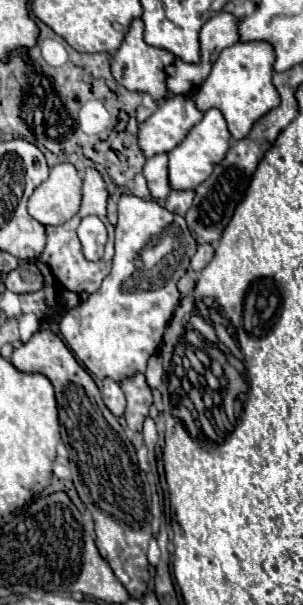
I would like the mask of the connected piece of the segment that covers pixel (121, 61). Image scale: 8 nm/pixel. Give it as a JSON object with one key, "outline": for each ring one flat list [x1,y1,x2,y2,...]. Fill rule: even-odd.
{"outline":[[134,19,130,31,124,37,122,47,111,58,110,65,113,77,122,87,126,87,128,91,136,91,136,93,148,93,158,103,164,97,168,97,166,67,170,67,174,63,176,63,176,59,172,53,154,49,144,43,144,23,142,23,142,19]]}

